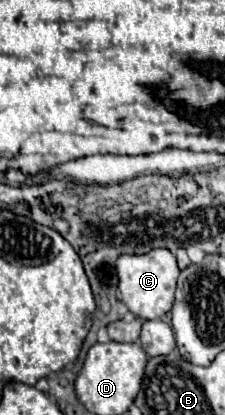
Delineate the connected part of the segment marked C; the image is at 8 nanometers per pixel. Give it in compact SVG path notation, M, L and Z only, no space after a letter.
M154 248L152 252L140 256L132 256L132 254L118 256L116 276L118 276L118 290L122 294L122 302L132 314L140 316L142 320L154 320L170 312L174 302L176 280L178 280L178 264L170 250Z

